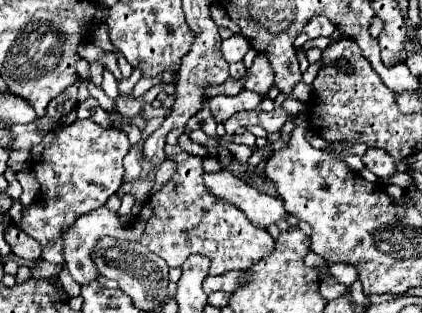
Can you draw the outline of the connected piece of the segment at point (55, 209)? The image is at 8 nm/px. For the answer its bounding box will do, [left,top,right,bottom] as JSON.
[21,120,129,264]

